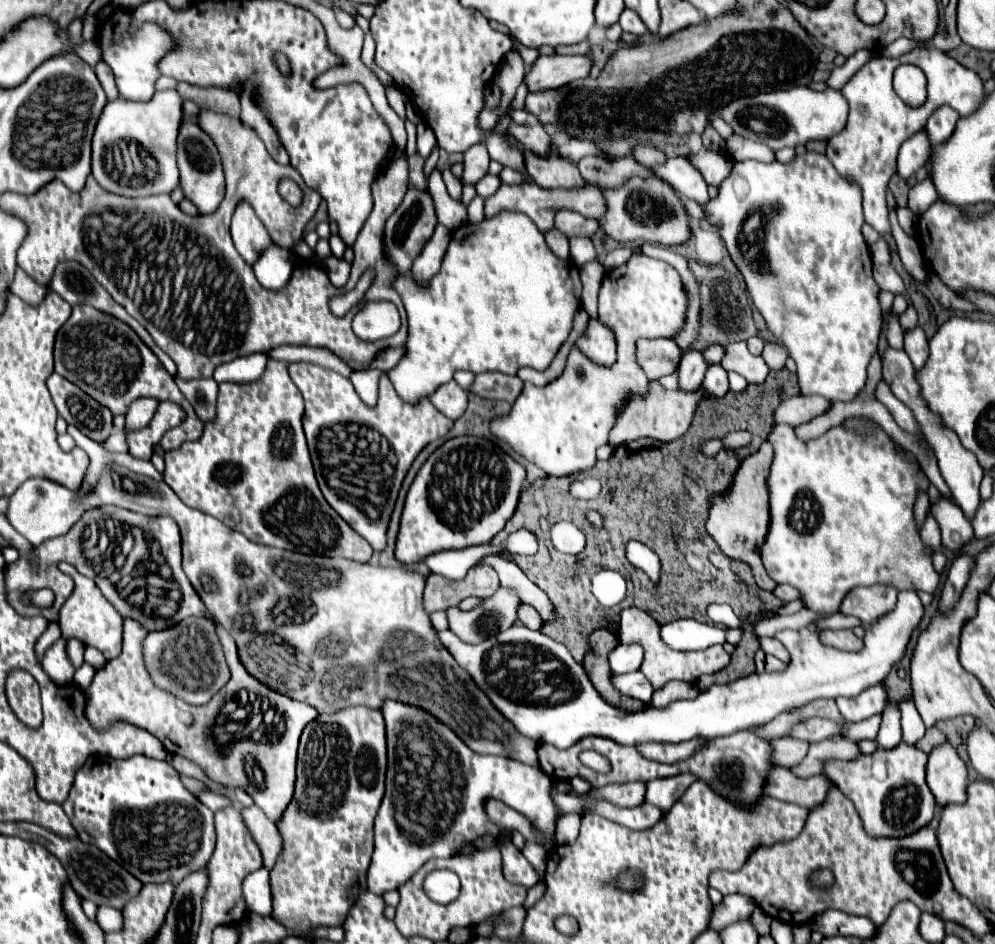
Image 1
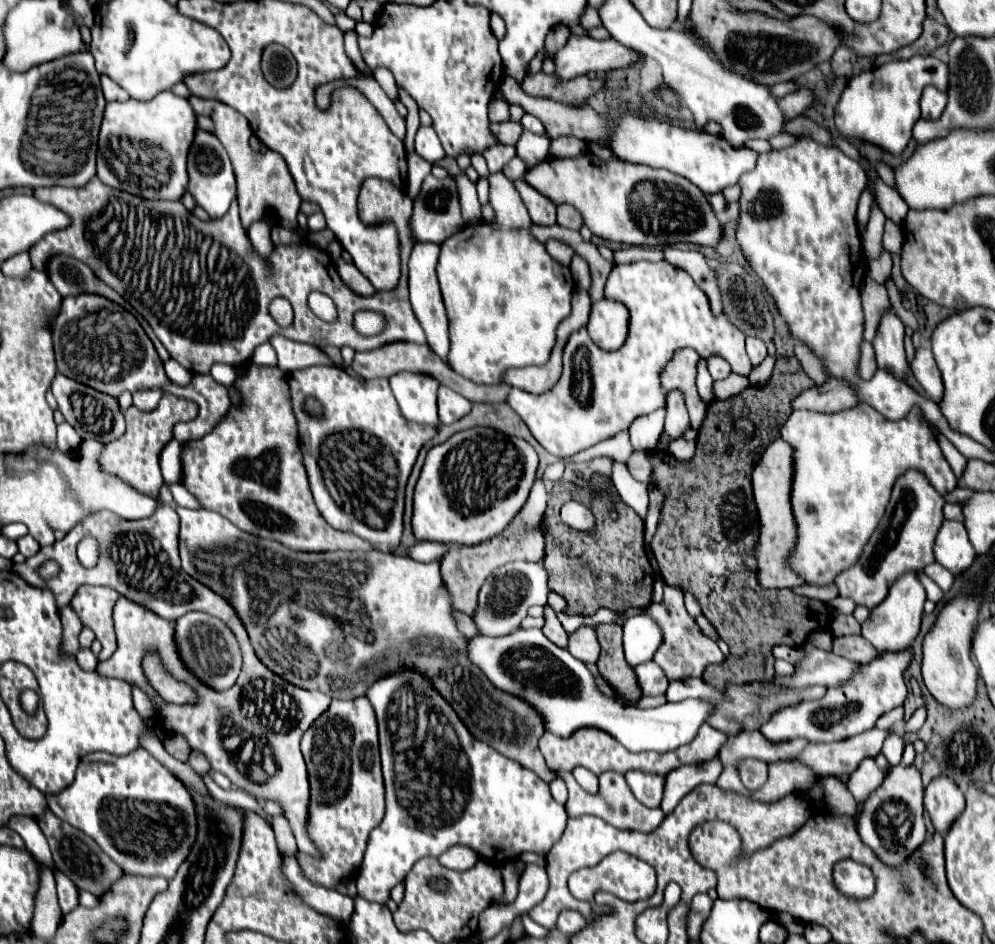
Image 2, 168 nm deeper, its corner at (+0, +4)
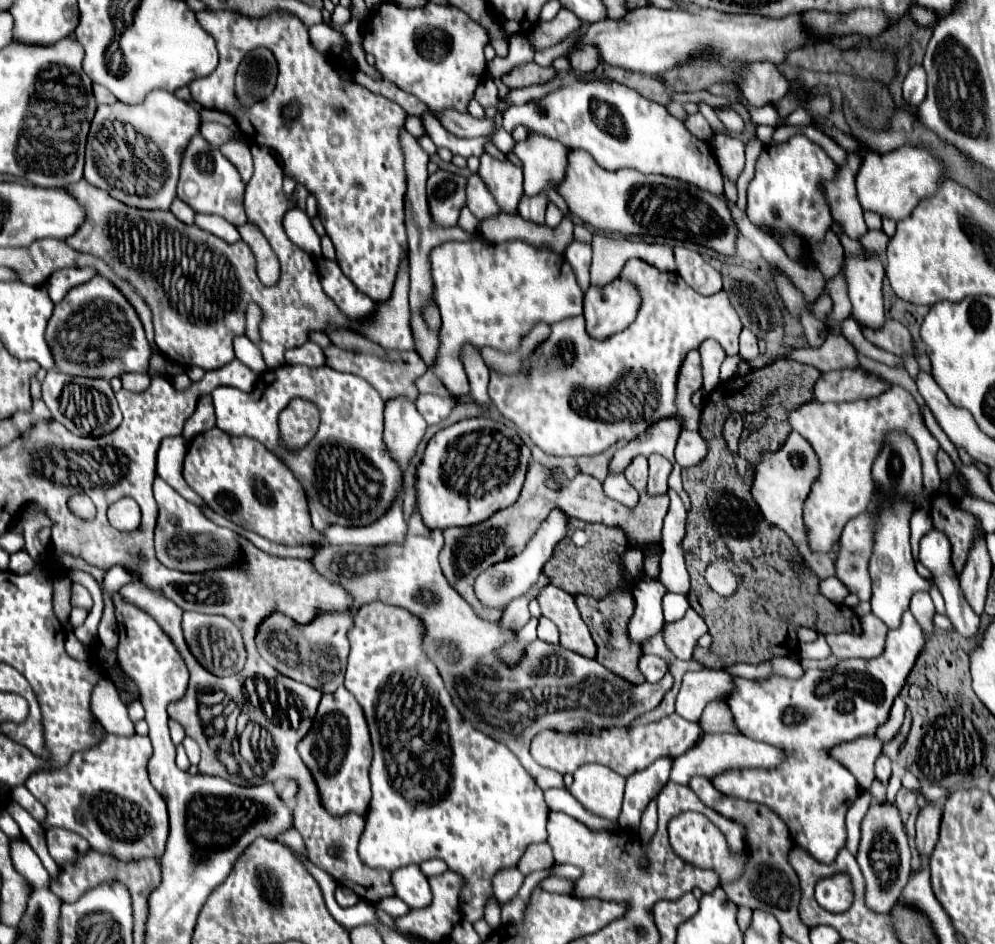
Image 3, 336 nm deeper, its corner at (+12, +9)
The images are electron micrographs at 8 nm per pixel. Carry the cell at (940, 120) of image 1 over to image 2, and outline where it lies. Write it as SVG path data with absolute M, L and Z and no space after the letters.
M926 86L920 96L920 112L922 118L936 120L946 108L946 94L942 90L936 90L934 86Z

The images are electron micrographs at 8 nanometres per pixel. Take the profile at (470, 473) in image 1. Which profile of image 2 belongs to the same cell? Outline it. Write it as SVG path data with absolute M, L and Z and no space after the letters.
M468 428L456 432L444 444L434 446L426 456L414 490L412 528L416 540L472 546L500 536L500 532L510 524L510 520L522 510L524 502L528 500L536 478L536 468L538 454L526 440L504 436L492 428Z

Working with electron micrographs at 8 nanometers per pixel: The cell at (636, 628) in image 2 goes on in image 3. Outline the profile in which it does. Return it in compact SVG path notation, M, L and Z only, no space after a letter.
M660 581L638 583L634 589L636 609L628 621L628 637L636 645L648 643L656 633L660 633L664 625L662 617L662 595L666 593Z

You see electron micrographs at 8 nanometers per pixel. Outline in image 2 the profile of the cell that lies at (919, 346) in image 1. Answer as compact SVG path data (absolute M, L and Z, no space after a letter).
M930 348L916 350L916 358L912 362L912 374L916 376L916 380L920 382L920 386L926 390L926 394L936 404L940 404L940 400L944 396L944 384L942 384L940 370L936 366L936 360L934 360Z

